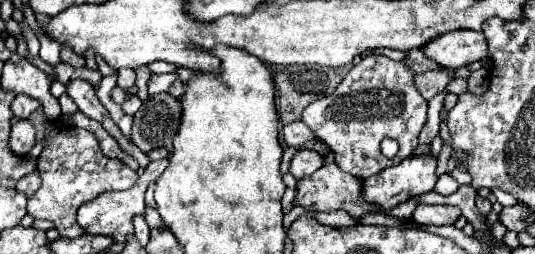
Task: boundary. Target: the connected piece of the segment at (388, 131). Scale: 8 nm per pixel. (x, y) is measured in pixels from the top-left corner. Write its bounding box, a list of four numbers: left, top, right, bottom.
[301,54,427,178]

